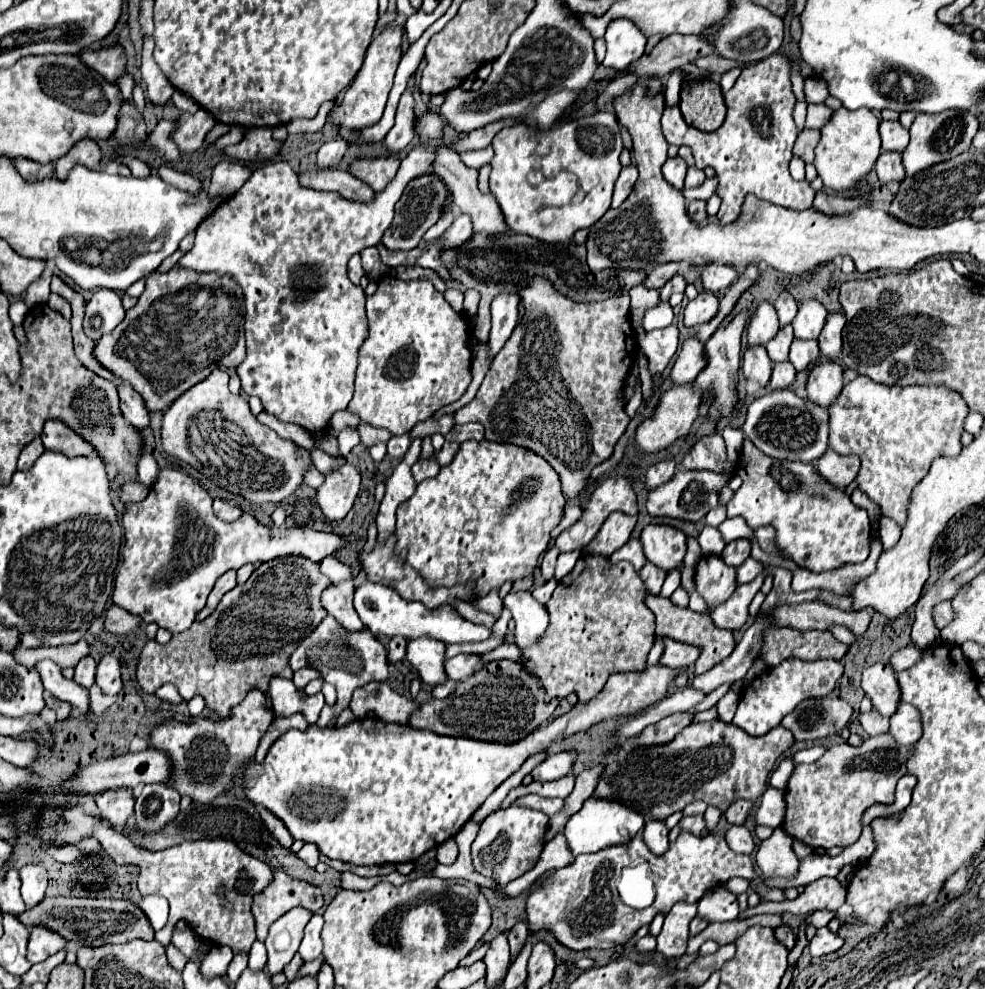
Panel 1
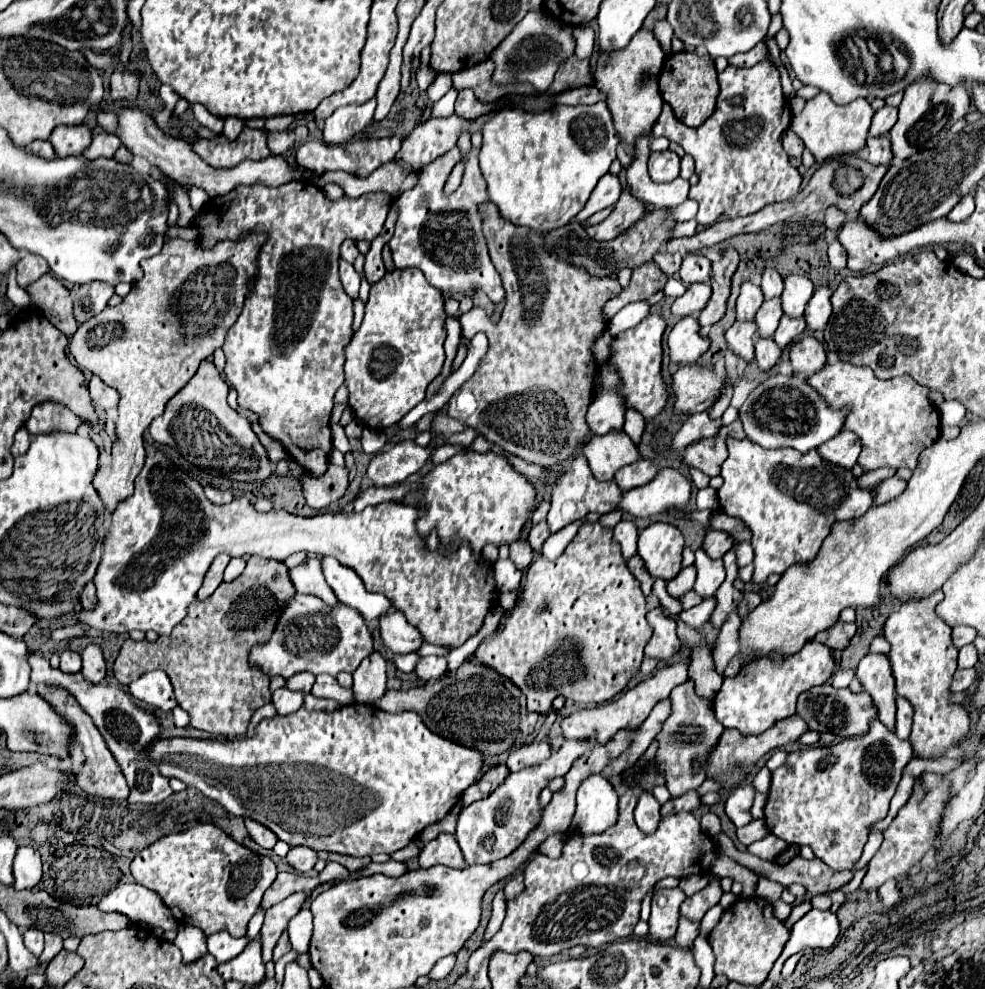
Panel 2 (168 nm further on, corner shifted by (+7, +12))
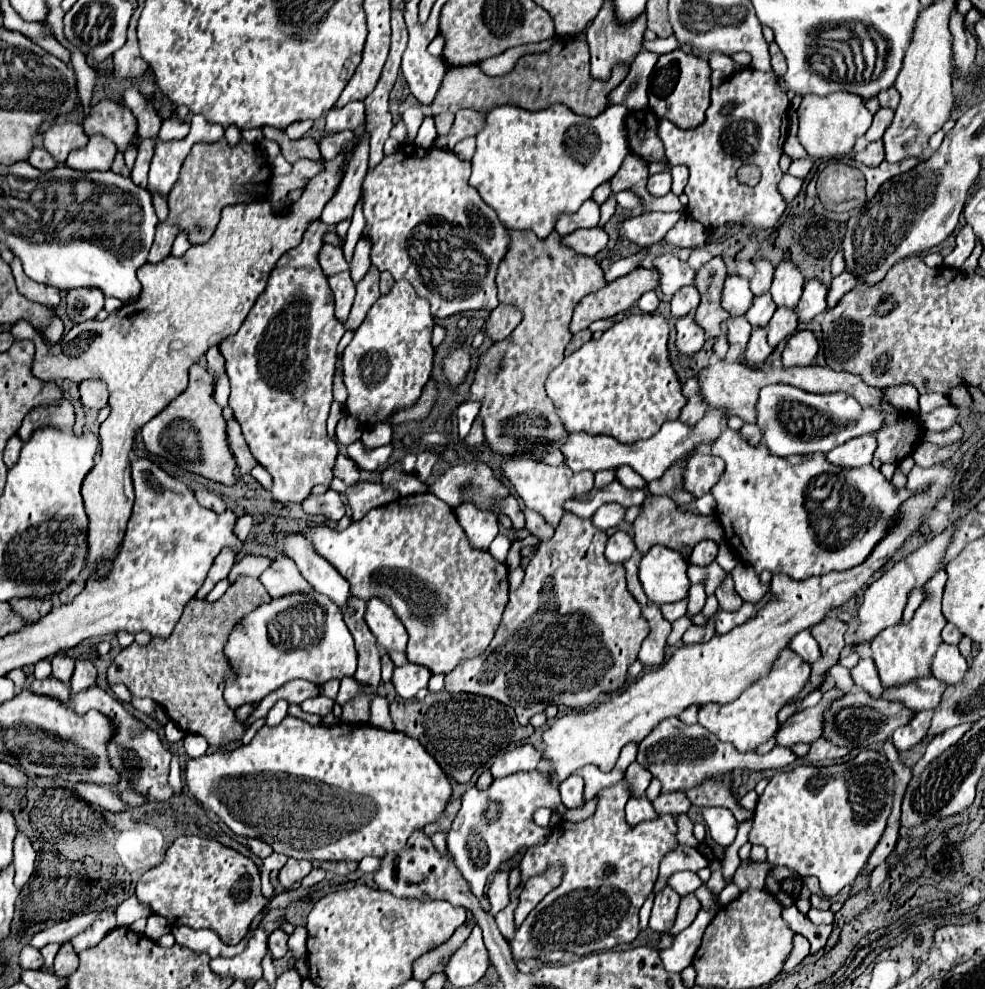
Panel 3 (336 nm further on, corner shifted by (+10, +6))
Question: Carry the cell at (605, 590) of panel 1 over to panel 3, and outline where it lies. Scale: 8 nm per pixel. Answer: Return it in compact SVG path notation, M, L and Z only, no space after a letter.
M565 513L555 529L555 535L545 543L539 543L533 559L525 567L525 579L519 589L509 595L503 621L489 647L475 659L465 661L445 675L443 691L497 699L499 703L515 709L521 725L527 725L535 713L545 711L549 705L583 709L599 695L619 691L625 685L629 665L637 659L641 641L649 635L649 623L641 617L639 603L625 587L623 565L609 563L605 559L605 543L607 535L593 527L591 519Z

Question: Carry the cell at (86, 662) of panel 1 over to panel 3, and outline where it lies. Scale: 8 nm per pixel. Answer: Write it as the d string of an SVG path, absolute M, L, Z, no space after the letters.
M59 653L59 655L55 655L55 657L51 659L51 667L53 667L53 675L55 675L59 681L63 681L65 685L69 685L69 679L71 679L73 667L75 667L75 661L73 661L69 655Z

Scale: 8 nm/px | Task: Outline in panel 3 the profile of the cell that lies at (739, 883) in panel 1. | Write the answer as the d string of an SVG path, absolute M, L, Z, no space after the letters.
M693 893L681 897L681 905L679 905L679 911L677 911L677 919L675 919L673 927L667 933L673 935L673 937L677 933L681 933L685 927L689 927L693 923L693 919L695 919L695 915L697 915L699 909L701 909L701 903L697 901L697 897Z

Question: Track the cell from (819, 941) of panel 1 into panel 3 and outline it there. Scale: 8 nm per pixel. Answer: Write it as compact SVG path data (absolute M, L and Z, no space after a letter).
M809 909L807 911L807 917L811 919L811 923L815 925L827 925L827 923L833 923L833 911L819 911L819 909Z

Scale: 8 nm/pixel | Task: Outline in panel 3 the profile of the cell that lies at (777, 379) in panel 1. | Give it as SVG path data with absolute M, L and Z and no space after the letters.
M763 327L753 329L751 339L747 343L747 351L745 351L747 365L759 367L771 355L771 351L773 351L773 347L769 347L769 343L767 343L767 331Z

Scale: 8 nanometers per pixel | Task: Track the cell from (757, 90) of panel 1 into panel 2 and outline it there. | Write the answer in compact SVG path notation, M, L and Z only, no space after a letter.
M760 61L750 69L732 67L728 65L722 73L718 73L720 81L720 95L716 103L716 111L708 117L708 121L700 127L688 127L676 119L672 107L668 103L662 105L662 113L654 125L654 137L668 137L684 147L688 155L694 157L696 173L700 177L698 185L690 187L690 199L700 203L696 221L700 225L712 225L720 217L744 217L746 213L756 213L768 203L788 201L794 199L802 185L802 175L788 163L788 155L782 149L782 133L790 127L790 103L782 93L780 73L770 61Z

